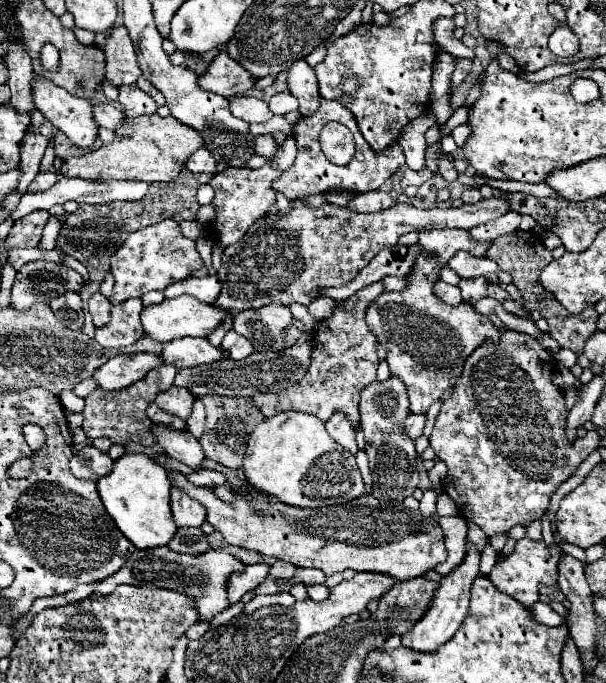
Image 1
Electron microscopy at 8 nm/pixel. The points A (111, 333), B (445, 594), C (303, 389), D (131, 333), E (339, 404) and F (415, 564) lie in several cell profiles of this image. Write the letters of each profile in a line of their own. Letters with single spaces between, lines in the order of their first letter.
A D
B
C E
F

